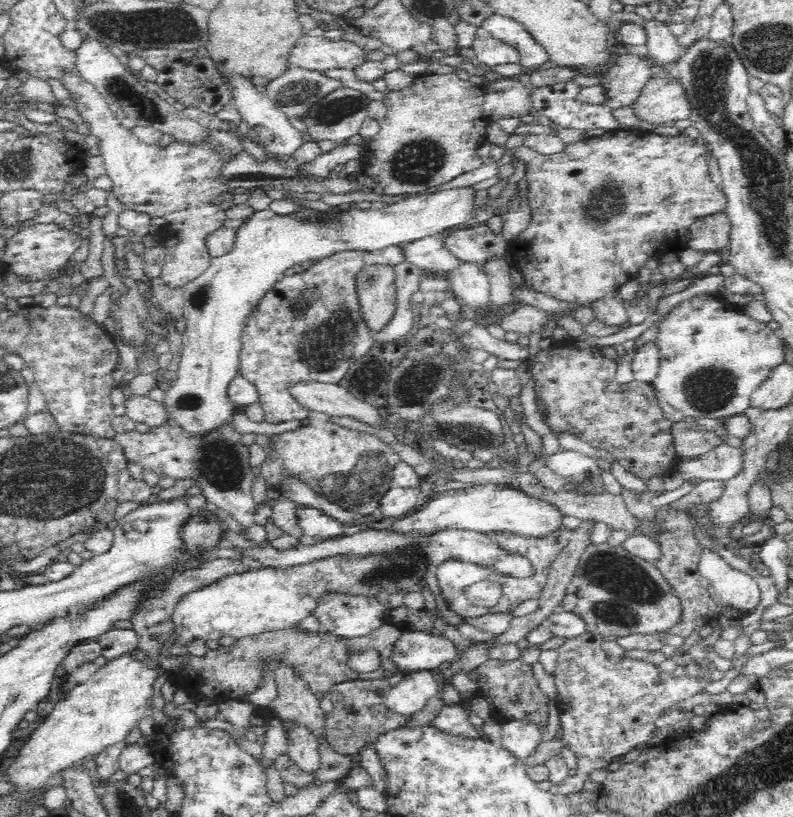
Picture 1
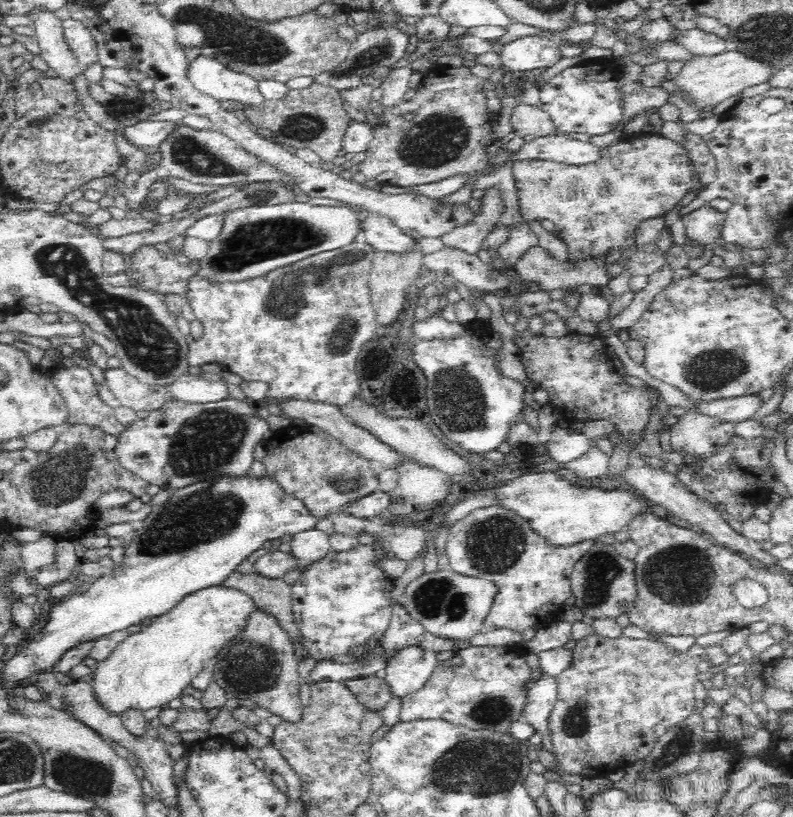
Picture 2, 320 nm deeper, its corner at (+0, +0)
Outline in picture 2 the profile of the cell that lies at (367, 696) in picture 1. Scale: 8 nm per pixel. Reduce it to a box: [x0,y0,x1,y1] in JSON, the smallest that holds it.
[342,675,394,713]

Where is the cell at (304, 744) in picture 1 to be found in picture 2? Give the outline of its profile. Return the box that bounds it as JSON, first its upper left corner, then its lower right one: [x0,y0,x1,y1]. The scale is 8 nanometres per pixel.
[210,610,304,725]

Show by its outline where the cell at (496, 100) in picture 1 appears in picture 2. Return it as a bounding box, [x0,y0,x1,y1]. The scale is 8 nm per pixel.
[511,102,558,137]

